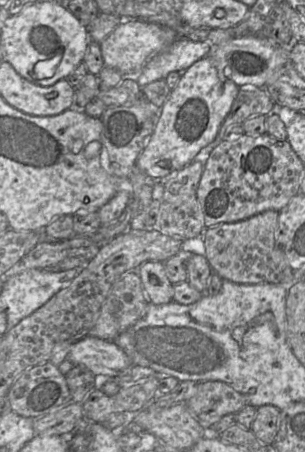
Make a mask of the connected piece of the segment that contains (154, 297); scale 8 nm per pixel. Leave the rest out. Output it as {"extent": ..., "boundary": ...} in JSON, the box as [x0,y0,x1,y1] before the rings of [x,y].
{"extent":[137,262,173,305],"boundary":[[[145,262],[139,266],[137,272],[148,303],[162,305],[173,301],[173,285],[166,275],[163,262]]]}

